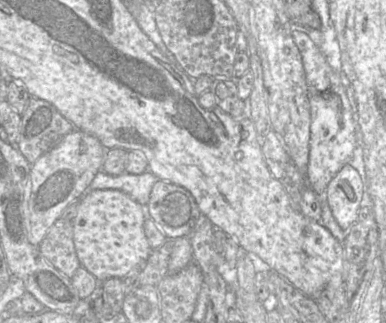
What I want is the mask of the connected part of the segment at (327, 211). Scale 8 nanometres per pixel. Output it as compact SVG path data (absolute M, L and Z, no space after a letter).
M292 29L292 38L302 59L305 80L309 91L310 106L310 154L306 173L307 185L322 198L321 224L341 243L347 232L336 222L332 211L324 199L329 183L336 174L349 164L352 153L357 146L357 114L347 97L348 85L342 72L334 71L327 63L320 48L301 29Z

